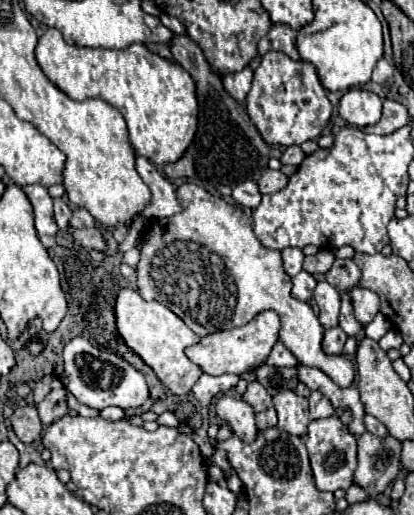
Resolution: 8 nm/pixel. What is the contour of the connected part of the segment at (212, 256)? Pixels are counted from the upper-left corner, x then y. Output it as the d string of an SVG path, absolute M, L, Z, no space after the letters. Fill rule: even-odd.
M184 182L178 186L176 198L182 204L182 212L168 218L162 234L146 238L142 244L140 262L136 266L140 296L144 300L164 302L164 306L176 310L186 326L200 336L242 326L256 314L274 310L282 320L280 342L284 342L300 364L320 368L338 386L352 386L354 364L342 354L324 354L320 346L324 328L318 322L318 316L310 304L300 302L290 294L292 280L282 268L282 256L278 250L268 250L258 242L252 232L252 218L240 206L210 194L196 184ZM194 290L200 290L196 310Z

